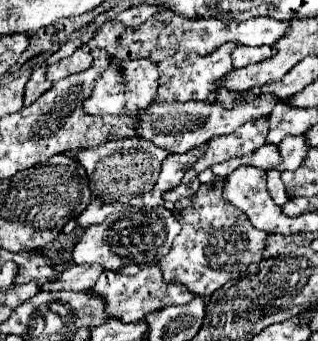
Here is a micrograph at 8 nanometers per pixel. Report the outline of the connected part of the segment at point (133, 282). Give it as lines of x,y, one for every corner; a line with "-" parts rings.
158,265
146,267
134,277
120,275
120,273
114,273
114,271
104,271
100,275
100,279
96,281
96,287
92,291
106,299
108,315
110,317
118,317
124,323
132,323
132,321
144,319
148,313
154,313
154,311
170,307
170,305
186,305
188,301
192,301
196,297
194,293
190,293
180,283
164,283
162,281
162,271
160,271

